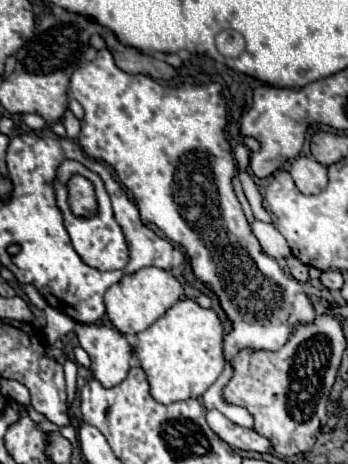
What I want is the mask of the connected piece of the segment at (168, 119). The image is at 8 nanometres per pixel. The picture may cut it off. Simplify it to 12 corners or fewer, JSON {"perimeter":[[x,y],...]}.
{"perimeter":[[109,49],[73,73],[83,151],[187,249],[241,349],[279,351],[301,283],[263,253],[231,181],[221,85],[165,89]]}

